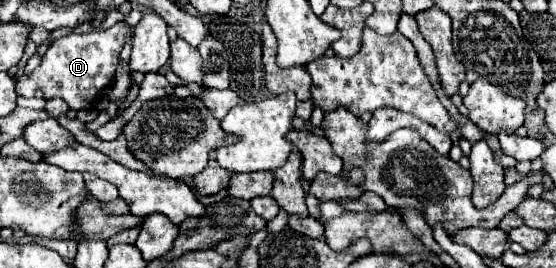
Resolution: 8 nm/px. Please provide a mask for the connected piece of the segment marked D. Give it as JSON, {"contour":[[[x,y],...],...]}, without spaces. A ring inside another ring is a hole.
{"contour":[[[118,22],[108,30],[76,34],[70,32],[58,40],[52,40],[46,54],[42,56],[40,66],[26,78],[18,78],[16,92],[20,96],[32,98],[34,92],[42,92],[46,100],[62,98],[72,110],[92,110],[104,90],[114,82],[120,50],[126,42],[126,26]]]}

